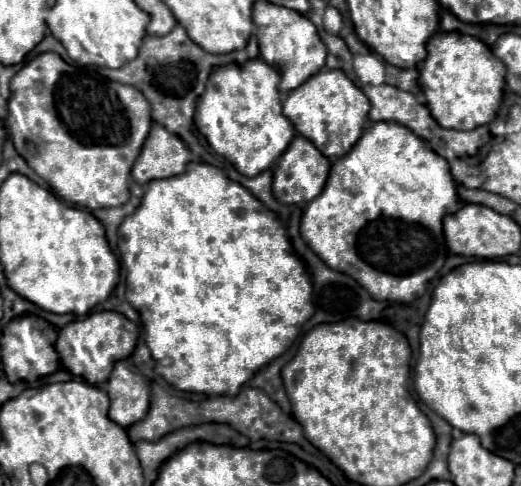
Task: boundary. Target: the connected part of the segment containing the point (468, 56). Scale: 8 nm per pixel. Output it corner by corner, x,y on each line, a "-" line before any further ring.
437,32
427,42
427,58
421,68
419,84
423,88
427,106
431,116
443,126
453,130
473,130
477,126
489,124
495,120
503,98
503,86
505,86
505,66
495,58
481,40
461,34
461,32

